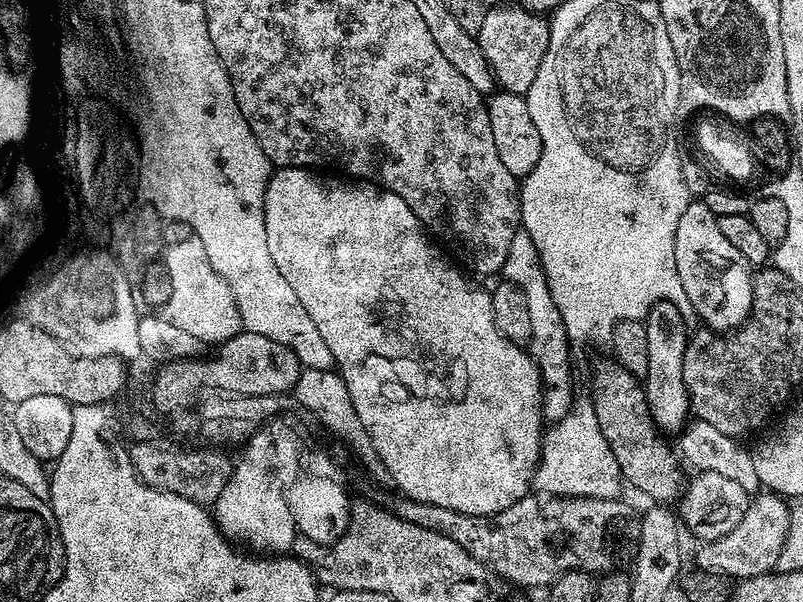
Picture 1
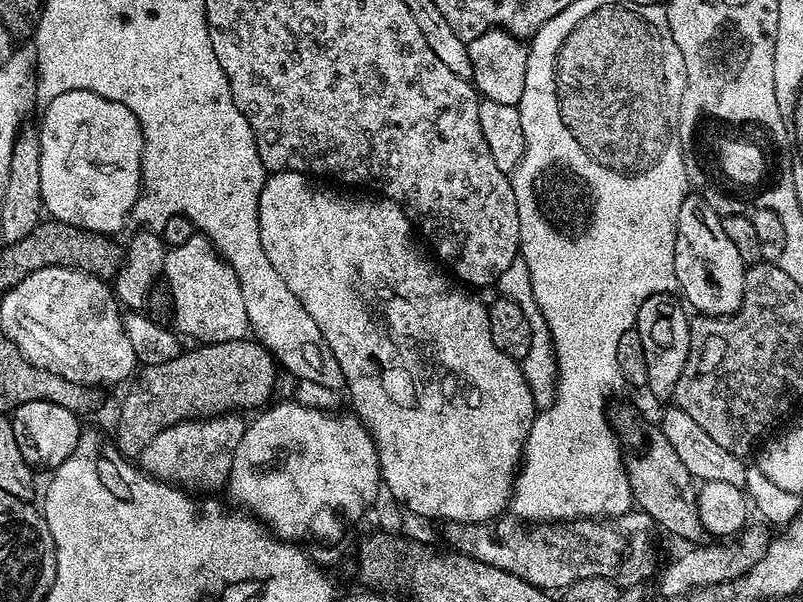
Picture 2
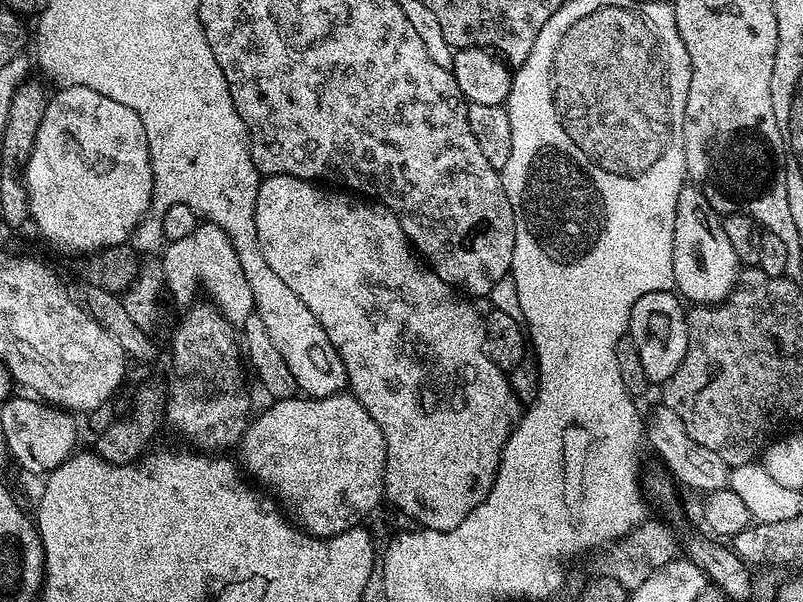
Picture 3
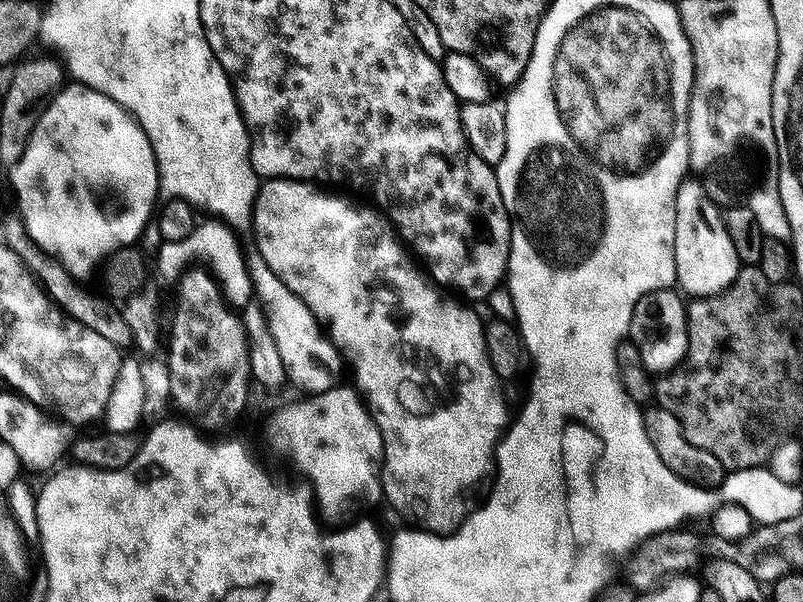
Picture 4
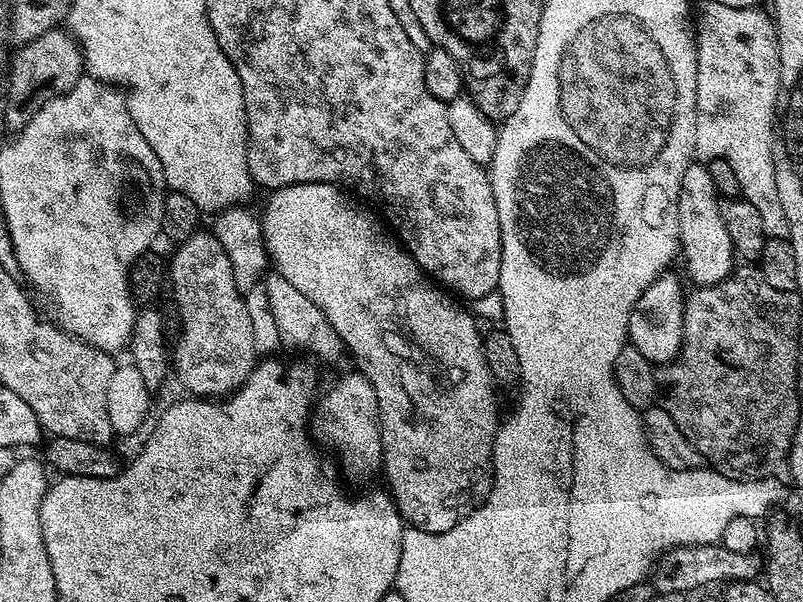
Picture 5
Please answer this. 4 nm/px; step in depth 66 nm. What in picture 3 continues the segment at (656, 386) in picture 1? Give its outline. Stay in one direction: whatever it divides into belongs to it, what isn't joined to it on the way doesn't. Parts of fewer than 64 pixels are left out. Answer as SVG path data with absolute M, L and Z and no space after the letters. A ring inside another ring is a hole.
M672 290L642 294L642 298L638 298L638 302L634 302L628 332L636 343L649 385L663 386L672 377L674 370L678 370L678 366L682 366L682 358L686 358L688 317L685 301Z

